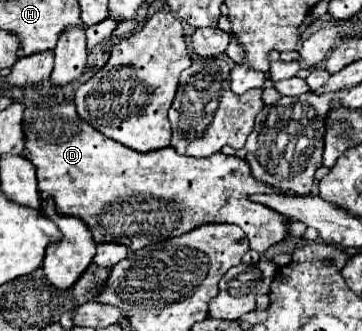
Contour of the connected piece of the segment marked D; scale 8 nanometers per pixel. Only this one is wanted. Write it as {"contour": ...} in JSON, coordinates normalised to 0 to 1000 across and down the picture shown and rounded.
{"contour":[[[80,317],[69,329],[69,450],[64,474],[80,480],[102,511],[108,583],[113,595],[141,595],[157,619],[163,644],[213,650],[224,656],[240,686],[251,692],[262,728],[318,728],[345,734],[356,752],[378,758],[412,734],[456,728],[522,704],[528,692],[561,674],[649,674],[660,680],[682,716],[699,758],[727,764],[749,740],[798,716],[798,668],[765,637],[749,637],[727,613],[693,607],[699,583],[743,583],[765,577],[738,553],[699,541],[688,498],[666,474],[627,474],[616,462],[583,474],[522,474],[489,468],[478,444],[417,456],[417,462],[378,462],[323,426],[285,414],[268,390],[246,384],[246,372],[224,366],[207,317]]]}

